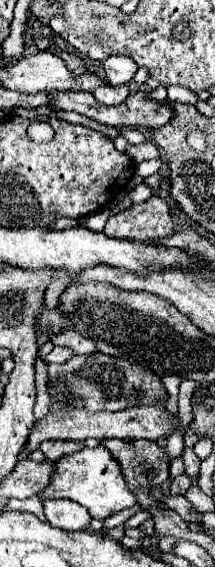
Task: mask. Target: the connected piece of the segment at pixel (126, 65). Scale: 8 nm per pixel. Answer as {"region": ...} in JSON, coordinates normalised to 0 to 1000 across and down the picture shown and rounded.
{"region":[[[516,97],[507,104],[479,108],[479,122],[488,122],[488,139],[507,150],[544,153],[544,150],[581,150],[619,139],[637,115],[600,104],[600,101],[563,101],[563,97]]]}

